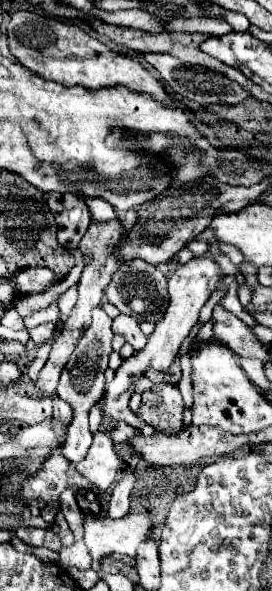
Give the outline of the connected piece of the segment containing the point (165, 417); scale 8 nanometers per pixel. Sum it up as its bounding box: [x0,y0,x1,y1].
[138,385,184,435]

